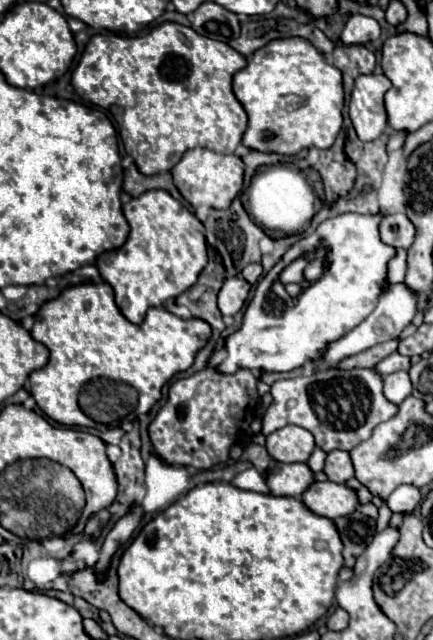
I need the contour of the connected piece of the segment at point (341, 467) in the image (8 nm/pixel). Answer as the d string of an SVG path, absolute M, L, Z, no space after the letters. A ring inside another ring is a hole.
M346 450L328 452L324 472L326 472L328 480L338 482L338 484L344 484L348 478L352 478L354 476L354 466L352 466L350 452L346 452Z

